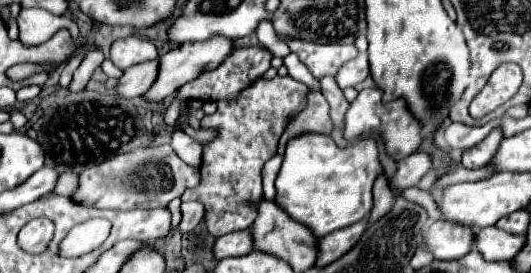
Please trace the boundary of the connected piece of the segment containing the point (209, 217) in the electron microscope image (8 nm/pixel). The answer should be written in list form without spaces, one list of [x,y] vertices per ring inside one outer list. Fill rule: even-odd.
[[[275,76],[271,80],[259,78],[251,86],[247,86],[243,92],[239,92],[233,100],[219,100],[217,112],[211,116],[205,116],[201,120],[203,128],[219,128],[219,134],[215,140],[203,146],[203,164],[201,164],[201,184],[193,190],[187,190],[183,194],[183,200],[199,200],[205,204],[205,224],[209,234],[223,236],[237,230],[247,230],[251,222],[255,220],[255,210],[251,204],[263,198],[261,190],[261,166],[275,156],[277,152],[277,140],[281,132],[285,130],[287,122],[299,114],[307,104],[307,86],[293,80],[291,76]]]

